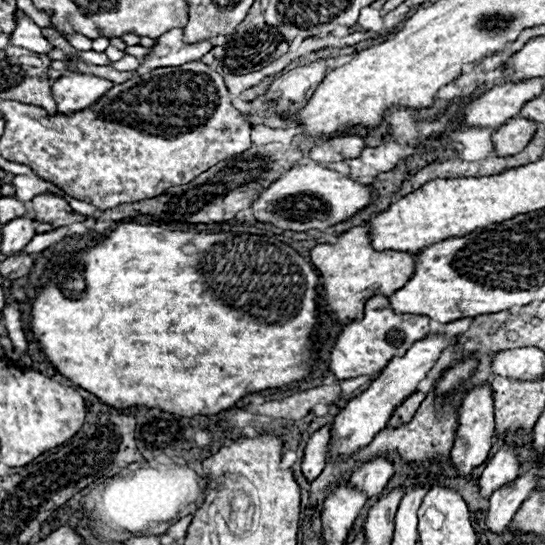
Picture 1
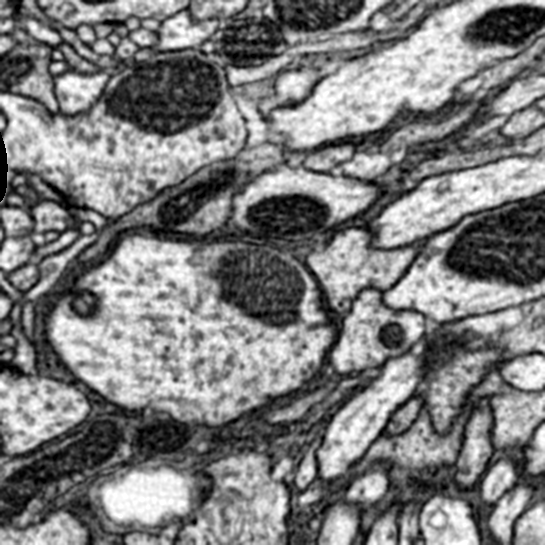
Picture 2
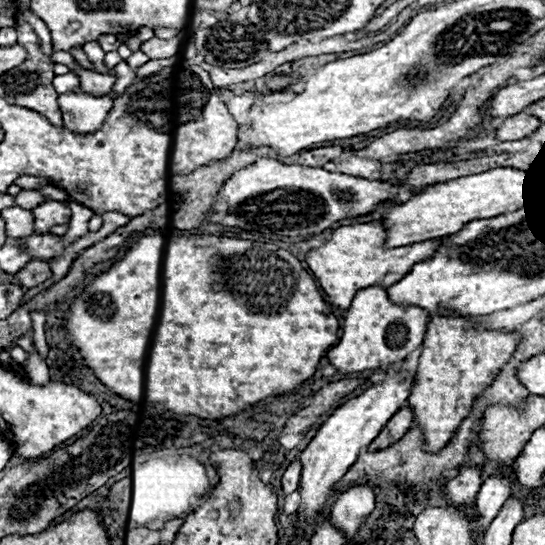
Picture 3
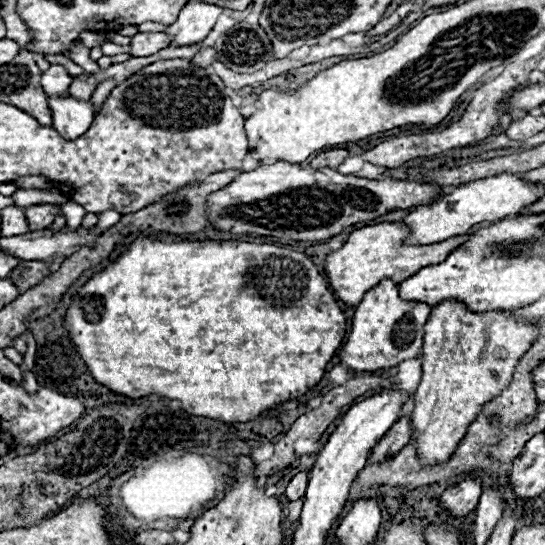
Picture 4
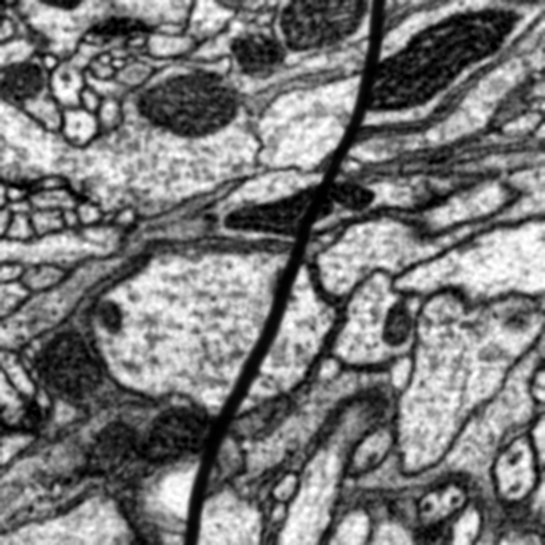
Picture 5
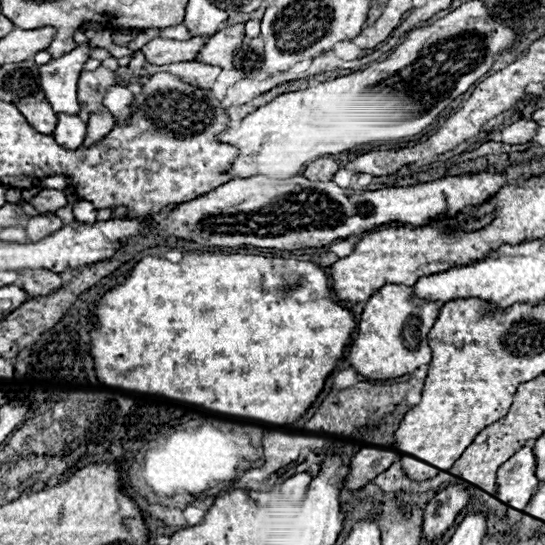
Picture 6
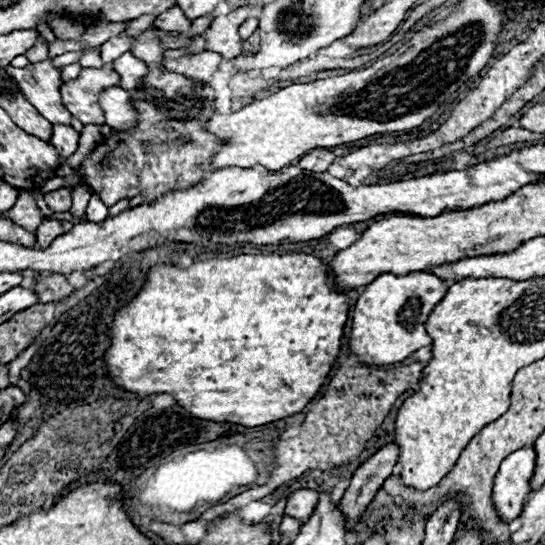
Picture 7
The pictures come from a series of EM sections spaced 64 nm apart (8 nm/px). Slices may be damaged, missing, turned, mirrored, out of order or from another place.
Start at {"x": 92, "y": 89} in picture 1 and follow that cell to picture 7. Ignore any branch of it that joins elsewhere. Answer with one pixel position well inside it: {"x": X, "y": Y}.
{"x": 65, "y": 142}

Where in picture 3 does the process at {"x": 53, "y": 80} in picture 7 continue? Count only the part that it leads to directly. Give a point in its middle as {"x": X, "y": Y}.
{"x": 64, "y": 83}

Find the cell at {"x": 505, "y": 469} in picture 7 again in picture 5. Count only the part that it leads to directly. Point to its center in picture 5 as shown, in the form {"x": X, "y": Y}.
{"x": 517, "y": 469}

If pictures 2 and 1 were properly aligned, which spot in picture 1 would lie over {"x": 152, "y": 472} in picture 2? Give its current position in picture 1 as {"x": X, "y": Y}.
{"x": 160, "y": 468}

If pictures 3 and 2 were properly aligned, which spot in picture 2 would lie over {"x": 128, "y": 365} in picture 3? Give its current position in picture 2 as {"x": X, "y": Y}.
{"x": 119, "y": 367}

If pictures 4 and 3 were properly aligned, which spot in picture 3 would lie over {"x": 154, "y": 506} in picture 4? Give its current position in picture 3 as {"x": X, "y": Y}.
{"x": 146, "y": 505}

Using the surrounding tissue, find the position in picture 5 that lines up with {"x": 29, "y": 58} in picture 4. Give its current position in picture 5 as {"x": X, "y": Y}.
{"x": 37, "y": 60}

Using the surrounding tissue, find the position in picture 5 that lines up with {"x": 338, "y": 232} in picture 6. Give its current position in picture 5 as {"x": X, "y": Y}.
{"x": 327, "y": 219}

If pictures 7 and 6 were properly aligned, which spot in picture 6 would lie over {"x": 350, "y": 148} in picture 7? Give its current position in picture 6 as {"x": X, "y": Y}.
{"x": 350, "y": 155}

